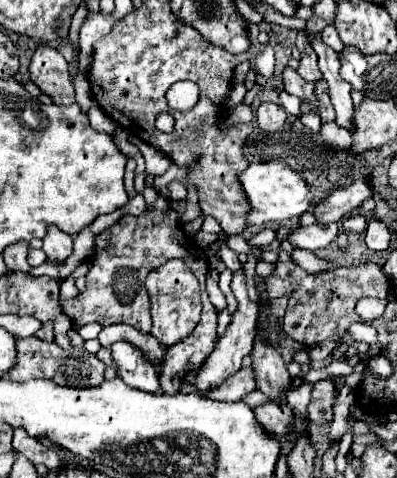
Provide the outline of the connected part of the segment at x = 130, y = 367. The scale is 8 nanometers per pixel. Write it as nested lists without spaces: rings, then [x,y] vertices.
[[[116,342],[112,344],[112,356],[118,366],[120,378],[138,390],[144,392],[158,392],[158,376],[156,368],[144,360],[140,350],[130,342]]]

